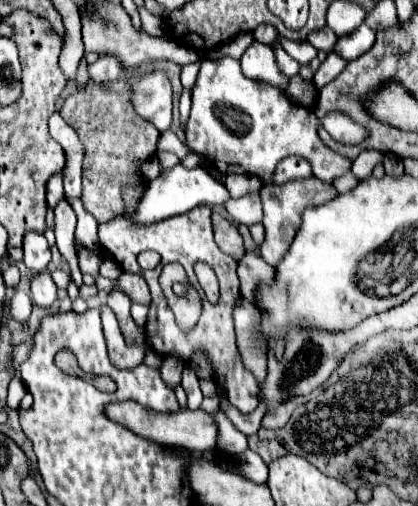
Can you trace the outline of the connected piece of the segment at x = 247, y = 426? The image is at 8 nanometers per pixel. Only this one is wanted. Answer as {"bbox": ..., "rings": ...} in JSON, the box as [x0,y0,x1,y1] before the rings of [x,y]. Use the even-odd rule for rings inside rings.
{"bbox":[221,391,265,435],"rings":[[[259,391],[259,403],[257,403],[257,409],[251,411],[251,415],[243,415],[239,411],[235,411],[235,407],[231,407],[229,403],[223,405],[221,403],[221,409],[225,411],[225,415],[231,419],[231,423],[243,433],[243,435],[251,435],[255,433],[259,427],[261,427],[261,419],[265,415],[265,405],[263,405],[263,393]]]}

